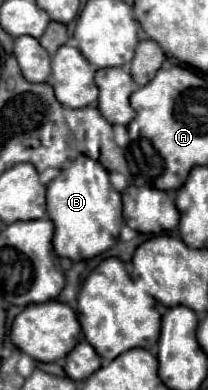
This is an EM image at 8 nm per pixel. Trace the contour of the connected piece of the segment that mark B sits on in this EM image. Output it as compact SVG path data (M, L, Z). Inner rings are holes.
M78 156L70 168L62 170L50 184L48 184L48 192L46 192L46 200L48 200L48 218L54 222L54 250L58 256L62 258L70 258L72 262L80 262L80 260L88 260L94 258L102 252L106 252L120 234L120 226L122 226L122 202L120 202L120 194L110 186L108 180L108 172L106 168L96 162L90 160L86 156Z

